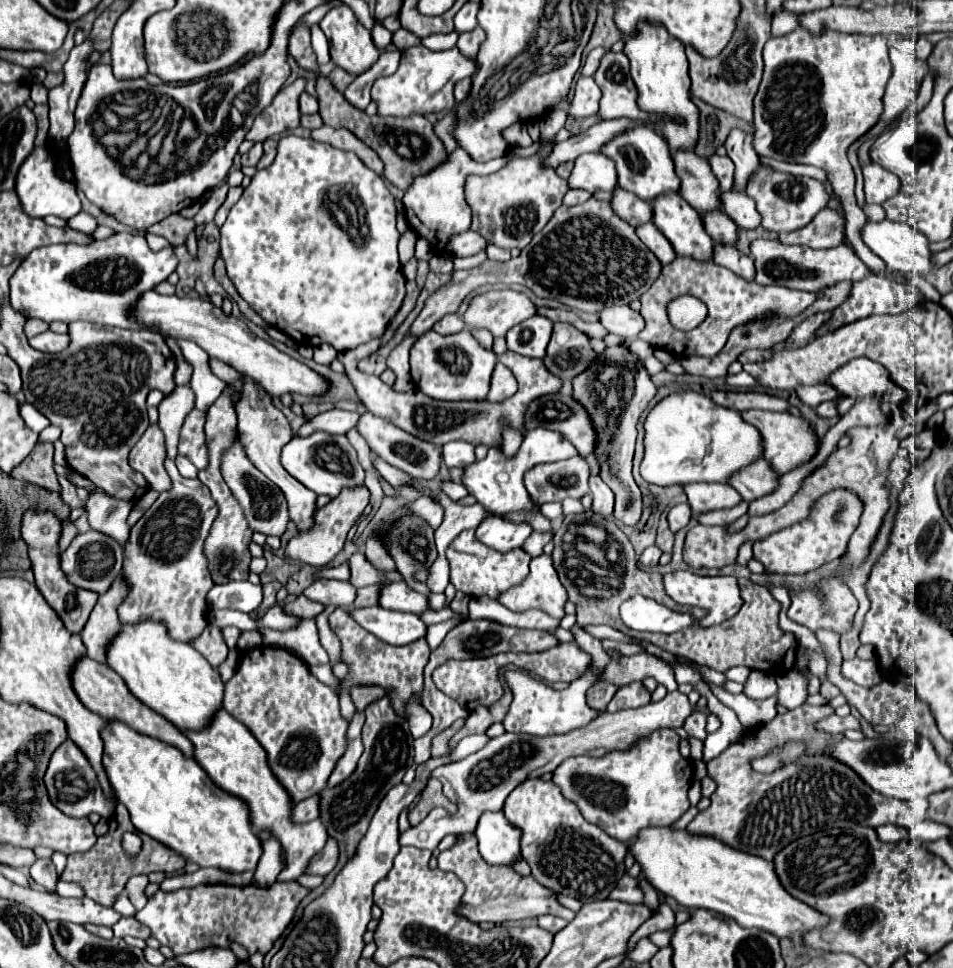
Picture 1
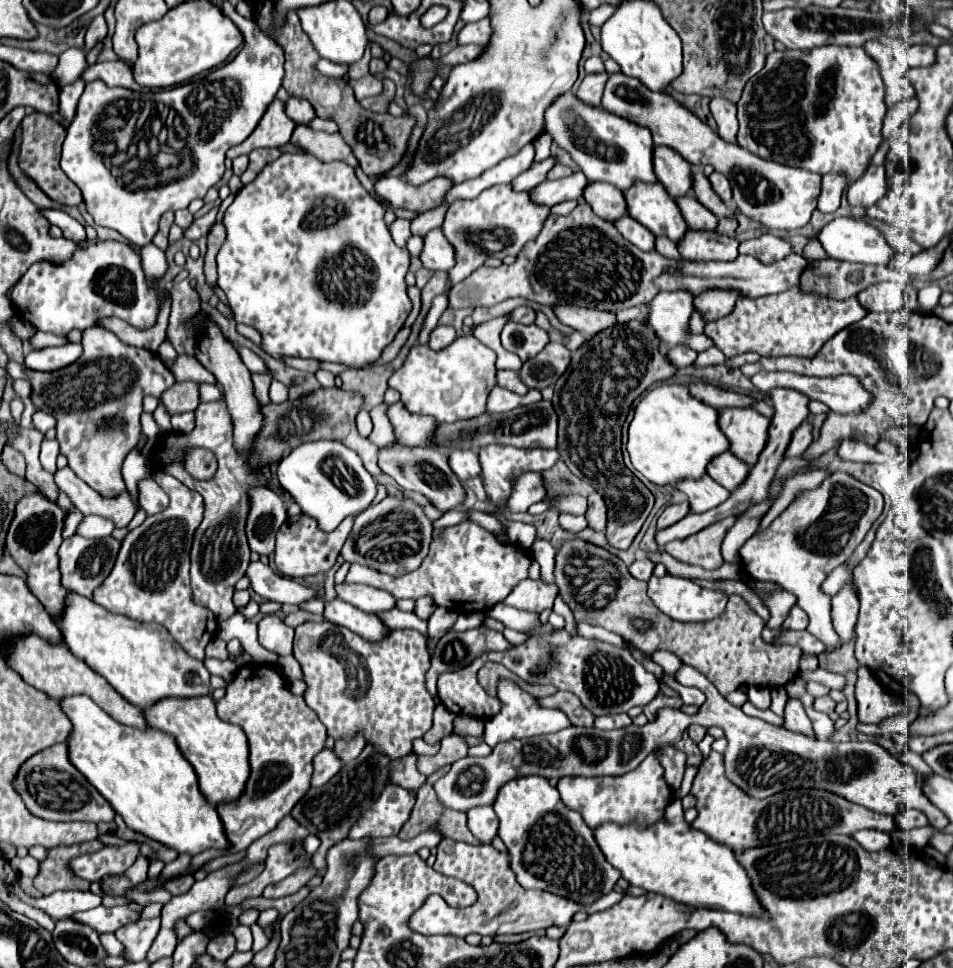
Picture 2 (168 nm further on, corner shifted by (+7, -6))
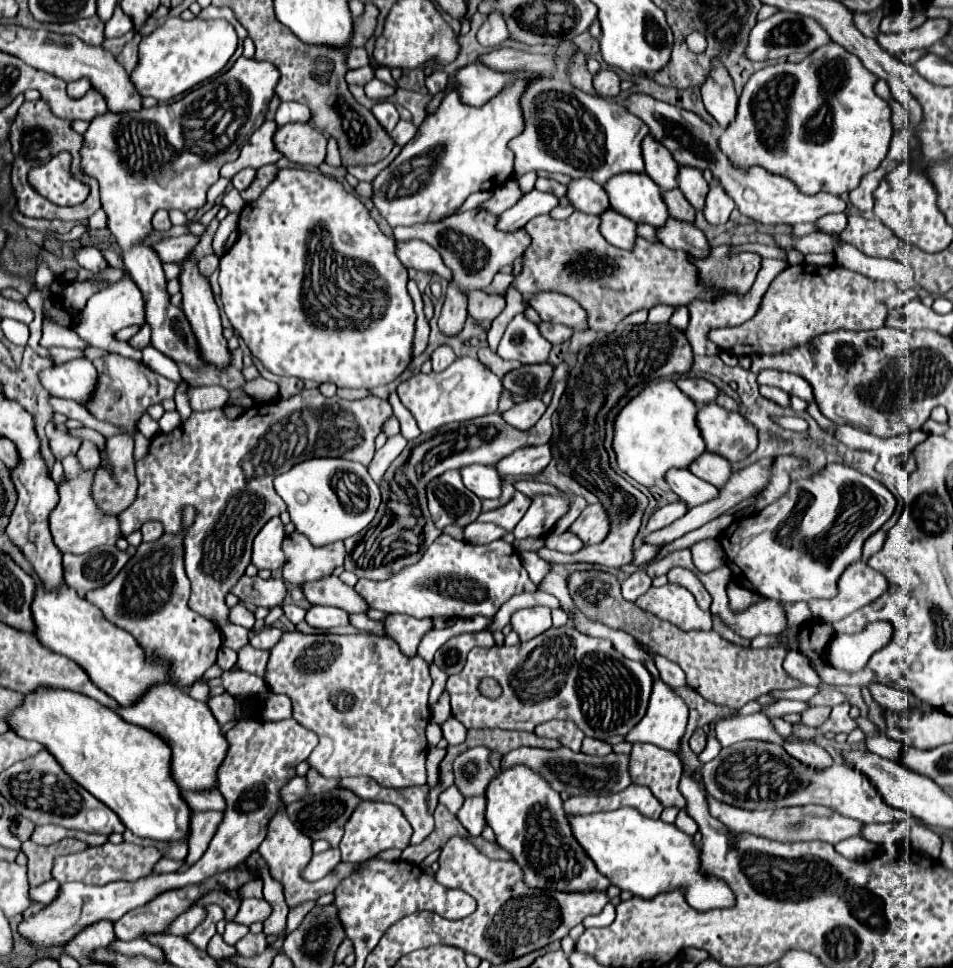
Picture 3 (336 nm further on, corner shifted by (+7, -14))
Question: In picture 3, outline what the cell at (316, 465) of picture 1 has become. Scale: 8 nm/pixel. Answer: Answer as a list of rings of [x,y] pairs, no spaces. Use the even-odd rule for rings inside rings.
[[[310,458],[310,460],[304,460],[300,464],[296,464],[294,468],[290,468],[288,472],[280,474],[274,480],[274,488],[282,496],[282,500],[286,502],[296,530],[302,532],[314,546],[326,546],[326,544],[332,544],[336,540],[346,540],[348,536],[358,534],[362,528],[366,528],[374,520],[376,510],[380,506],[378,484],[374,484],[366,466],[362,466],[360,462],[346,460],[346,458]]]

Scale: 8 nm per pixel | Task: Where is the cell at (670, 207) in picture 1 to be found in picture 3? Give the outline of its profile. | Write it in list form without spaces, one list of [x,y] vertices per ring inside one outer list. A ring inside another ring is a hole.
[[[626,172],[622,176],[614,176],[604,190],[608,192],[612,208],[636,224],[662,228],[670,218],[662,192],[648,174]]]

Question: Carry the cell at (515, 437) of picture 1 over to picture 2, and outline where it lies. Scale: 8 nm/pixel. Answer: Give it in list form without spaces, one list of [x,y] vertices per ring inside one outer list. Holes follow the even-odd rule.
[[[474,336],[456,338],[448,348],[434,352],[430,346],[414,346],[400,370],[390,376],[390,388],[398,390],[402,396],[404,408],[412,414],[426,414],[434,416],[438,422],[456,422],[480,416],[486,410],[486,400],[490,390],[496,386],[496,354],[478,342]]]

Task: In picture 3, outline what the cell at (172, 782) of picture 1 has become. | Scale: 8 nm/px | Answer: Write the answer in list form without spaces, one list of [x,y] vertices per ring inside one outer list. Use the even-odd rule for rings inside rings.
[[[36,690],[26,694],[24,704],[12,712],[10,728],[14,728],[22,738],[44,744],[64,768],[64,772],[74,778],[82,788],[86,788],[94,798],[112,808],[122,824],[132,830],[134,836],[158,842],[178,842],[190,834],[192,808],[186,804],[170,772],[170,746],[166,746],[166,742],[154,732],[142,726],[134,726],[122,720],[114,710],[98,704],[92,698],[86,698],[84,694],[70,690]]]

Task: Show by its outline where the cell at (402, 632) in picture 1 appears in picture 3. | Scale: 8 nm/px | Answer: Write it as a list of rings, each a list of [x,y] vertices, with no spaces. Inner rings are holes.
[[[310,606],[306,614],[306,622],[314,628],[334,628],[334,626],[350,626],[348,612],[342,612],[342,608],[330,608],[330,606]]]

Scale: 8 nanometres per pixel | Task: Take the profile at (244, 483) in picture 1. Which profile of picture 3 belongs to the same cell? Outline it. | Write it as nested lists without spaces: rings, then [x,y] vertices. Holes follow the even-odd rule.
[[[276,516],[272,520],[268,520],[262,530],[256,534],[254,538],[254,546],[252,546],[252,564],[256,568],[268,568],[268,570],[276,570],[284,566],[284,552],[282,552],[282,540],[284,540],[284,524],[282,520]]]

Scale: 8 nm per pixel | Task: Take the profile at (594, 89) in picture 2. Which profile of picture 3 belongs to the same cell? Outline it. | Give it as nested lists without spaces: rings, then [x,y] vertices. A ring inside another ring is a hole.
[[[600,70],[594,76],[594,90],[600,98],[612,100],[620,94],[620,78],[612,70]]]

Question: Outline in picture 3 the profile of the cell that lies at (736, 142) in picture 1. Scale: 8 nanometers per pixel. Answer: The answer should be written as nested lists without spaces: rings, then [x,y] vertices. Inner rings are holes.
[[[714,64],[714,72],[710,74],[710,80],[706,80],[706,84],[702,84],[700,90],[702,90],[702,100],[706,110],[714,116],[714,120],[722,128],[728,128],[736,118],[738,96],[722,64]]]

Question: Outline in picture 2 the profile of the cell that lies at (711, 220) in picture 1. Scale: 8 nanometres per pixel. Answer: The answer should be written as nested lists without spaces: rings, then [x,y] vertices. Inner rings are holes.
[[[688,192],[686,196],[680,196],[676,200],[676,204],[678,204],[686,224],[692,230],[696,230],[696,228],[700,228],[700,230],[714,230],[718,226],[716,216],[710,214],[710,210],[704,208],[702,204],[698,204],[698,200],[696,200],[696,196],[692,192]]]

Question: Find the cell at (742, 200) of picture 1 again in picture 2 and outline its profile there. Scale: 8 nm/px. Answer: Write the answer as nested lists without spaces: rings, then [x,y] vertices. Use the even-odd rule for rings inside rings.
[[[692,172],[692,192],[696,194],[696,200],[700,204],[704,204],[714,216],[730,216],[732,210],[728,206],[724,206],[724,202],[716,196],[716,192],[712,190],[708,178],[702,172]]]

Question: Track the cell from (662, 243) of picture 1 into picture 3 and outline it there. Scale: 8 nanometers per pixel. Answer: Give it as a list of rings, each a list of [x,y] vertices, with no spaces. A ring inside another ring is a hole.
[[[614,210],[604,212],[600,216],[600,220],[602,220],[602,224],[600,224],[602,236],[610,244],[614,244],[618,248],[624,248],[624,250],[634,248],[638,234],[636,234],[636,224],[632,220],[628,220],[626,216],[622,216],[622,214],[614,212]]]

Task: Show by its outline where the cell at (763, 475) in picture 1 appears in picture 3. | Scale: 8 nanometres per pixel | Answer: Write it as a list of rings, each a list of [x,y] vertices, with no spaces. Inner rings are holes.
[[[706,452],[706,456],[700,456],[692,466],[690,472],[710,484],[714,484],[718,490],[724,488],[724,484],[732,476],[732,466],[728,460],[722,460],[722,456],[714,456]]]

